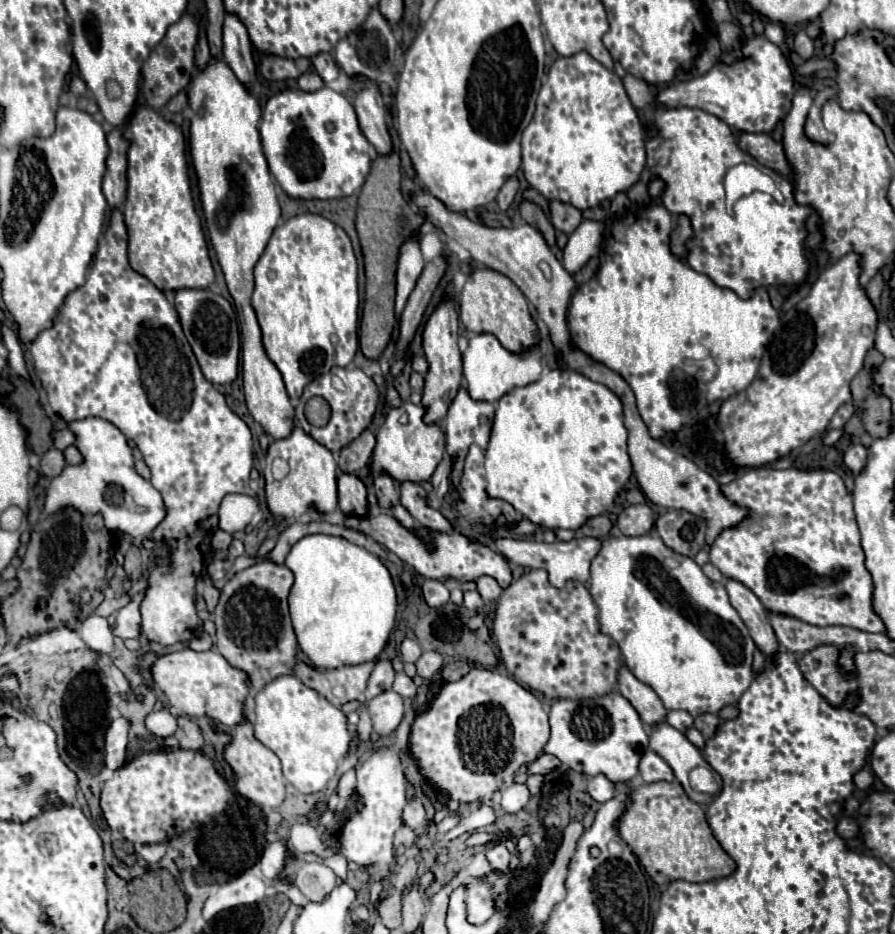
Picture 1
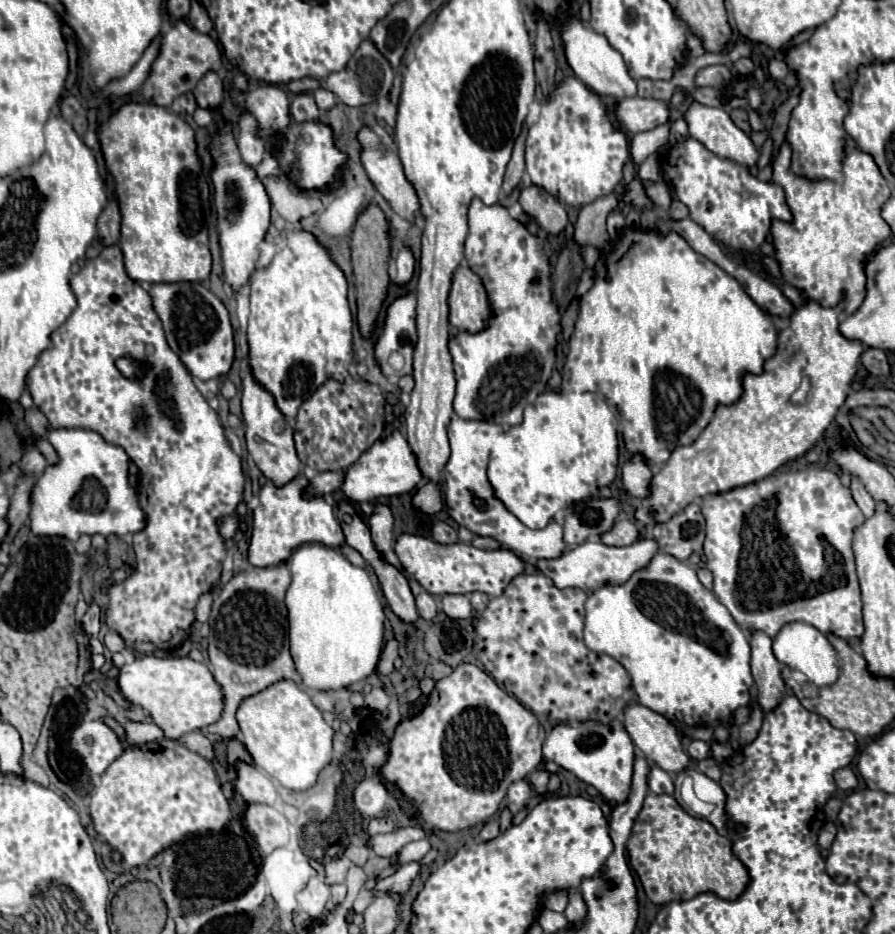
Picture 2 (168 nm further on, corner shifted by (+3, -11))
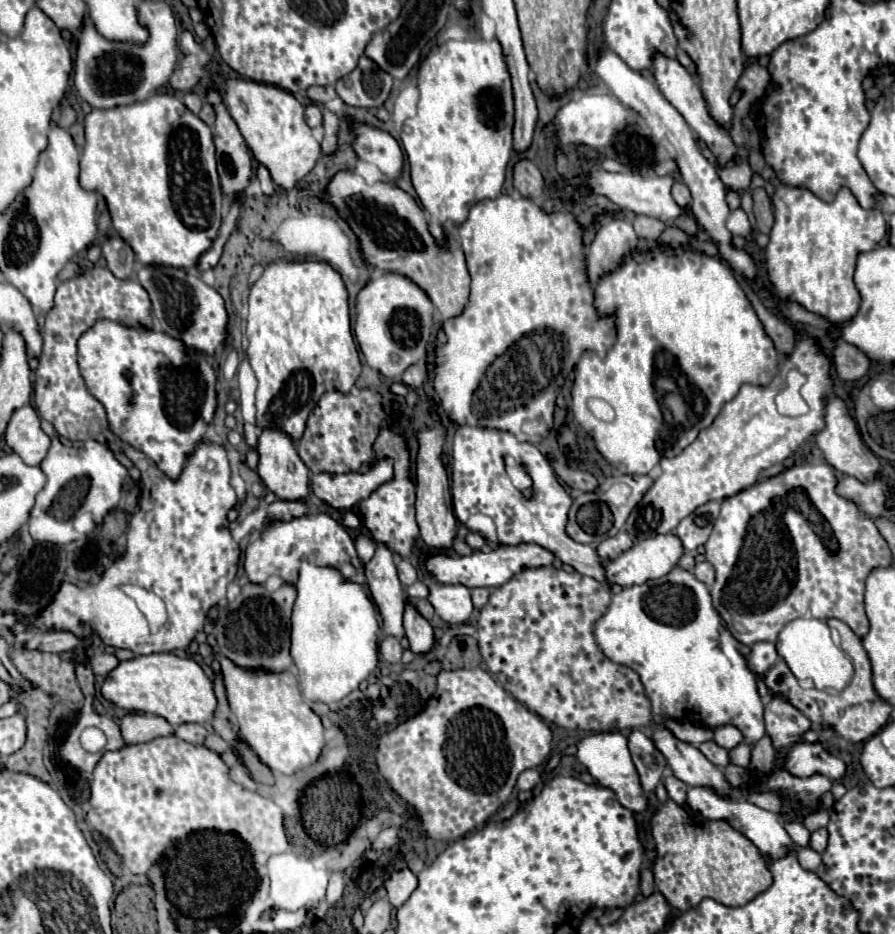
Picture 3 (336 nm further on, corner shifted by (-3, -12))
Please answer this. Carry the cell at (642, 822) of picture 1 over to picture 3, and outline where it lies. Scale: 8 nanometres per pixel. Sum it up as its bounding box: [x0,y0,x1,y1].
[652,801,772,913]

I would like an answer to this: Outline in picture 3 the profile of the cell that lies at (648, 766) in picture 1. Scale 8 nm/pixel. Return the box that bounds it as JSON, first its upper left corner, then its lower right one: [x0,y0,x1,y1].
[664,775,688,805]

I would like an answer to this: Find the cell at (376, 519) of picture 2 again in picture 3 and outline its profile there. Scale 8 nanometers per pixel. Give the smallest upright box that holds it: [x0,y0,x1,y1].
[364,545,406,639]

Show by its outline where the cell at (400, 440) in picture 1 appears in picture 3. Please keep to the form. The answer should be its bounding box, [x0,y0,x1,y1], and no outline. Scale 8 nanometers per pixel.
[312,459,392,509]

